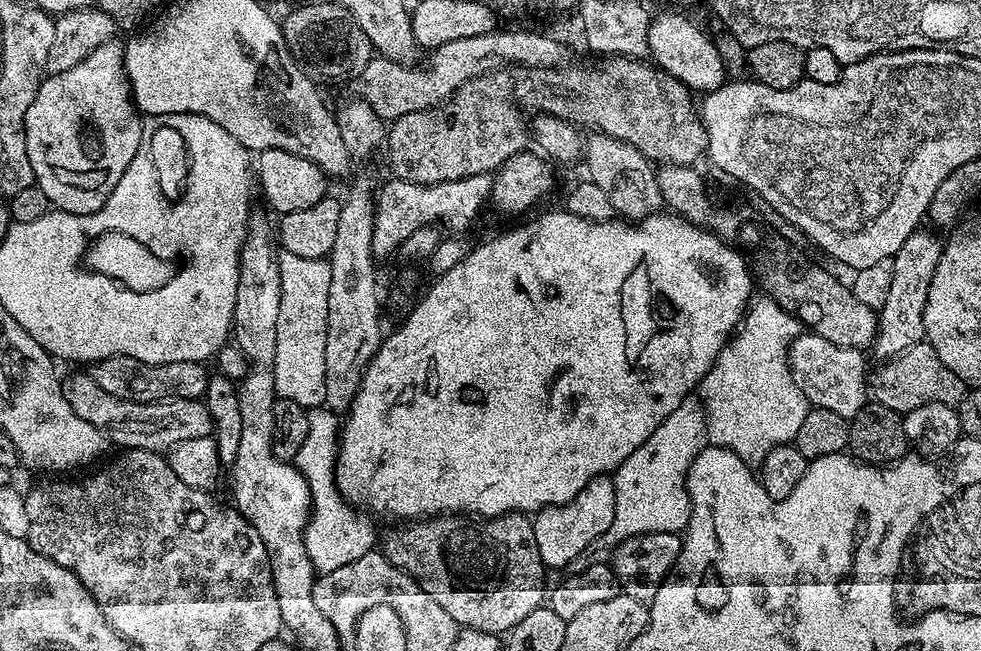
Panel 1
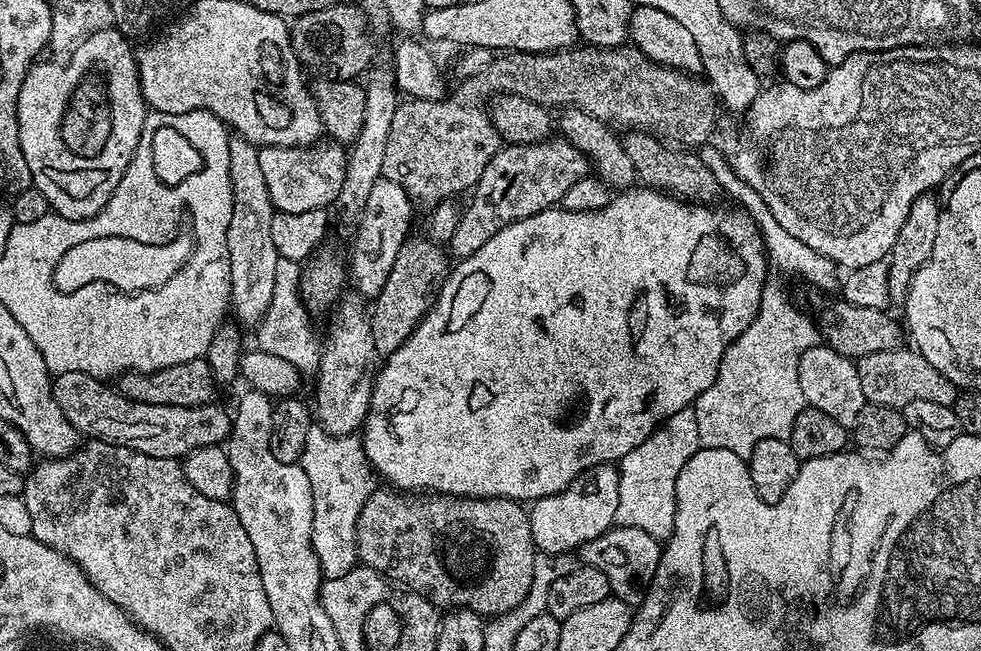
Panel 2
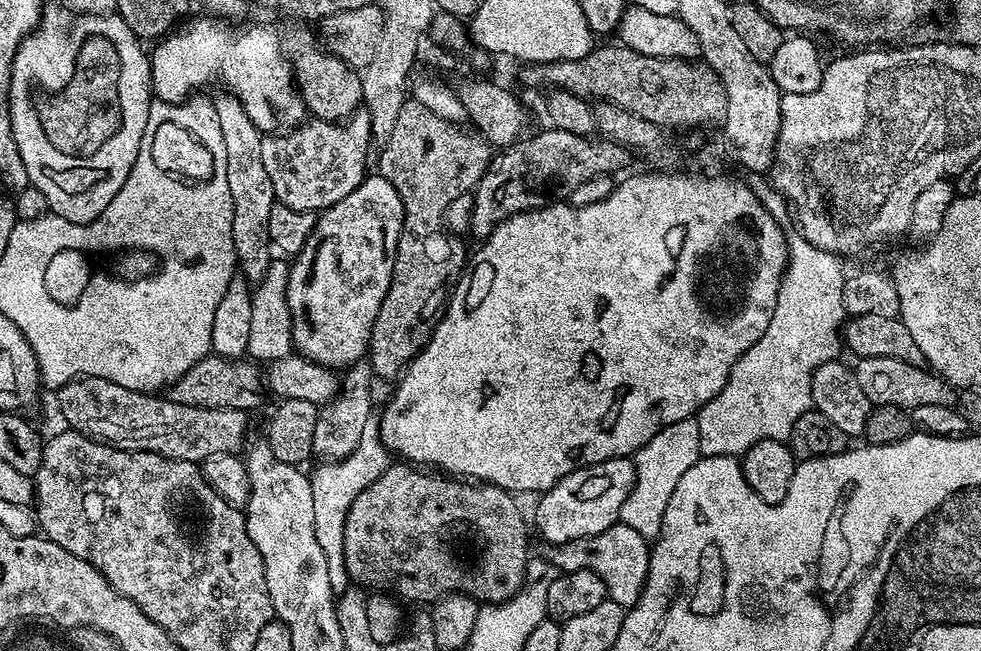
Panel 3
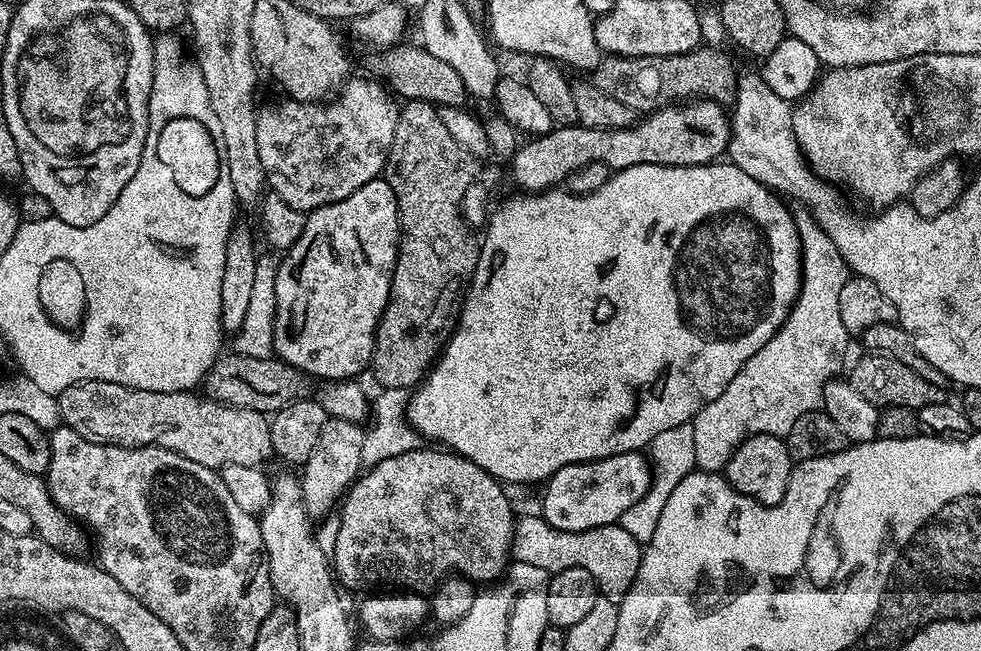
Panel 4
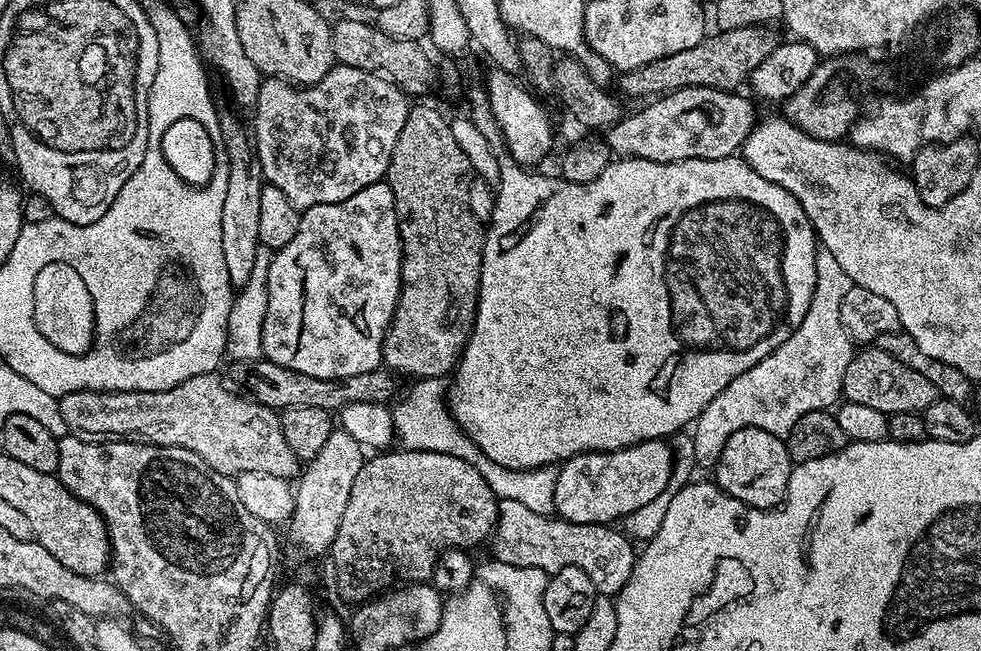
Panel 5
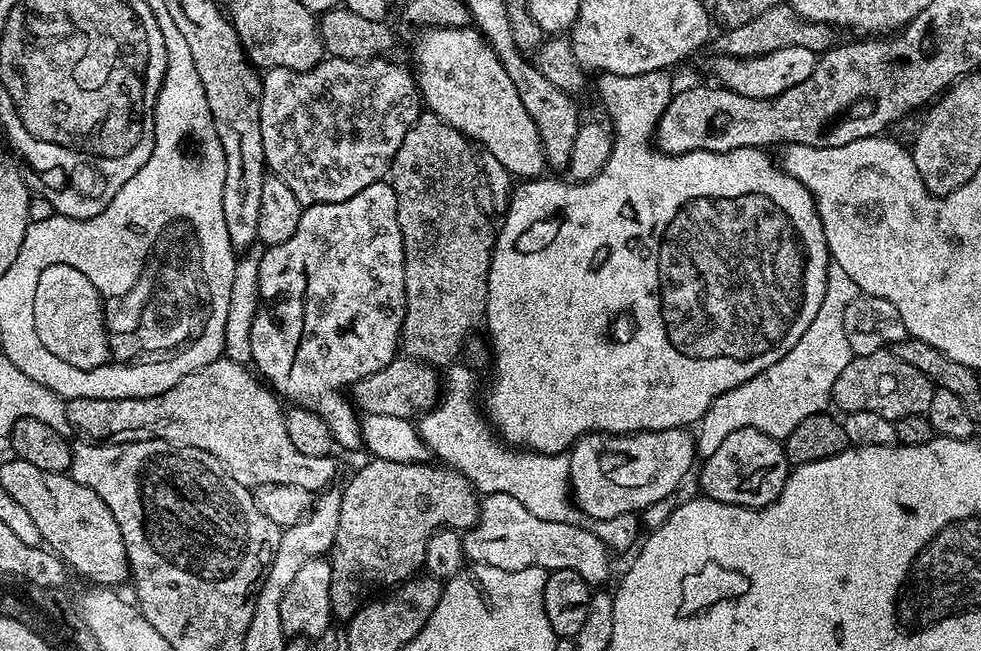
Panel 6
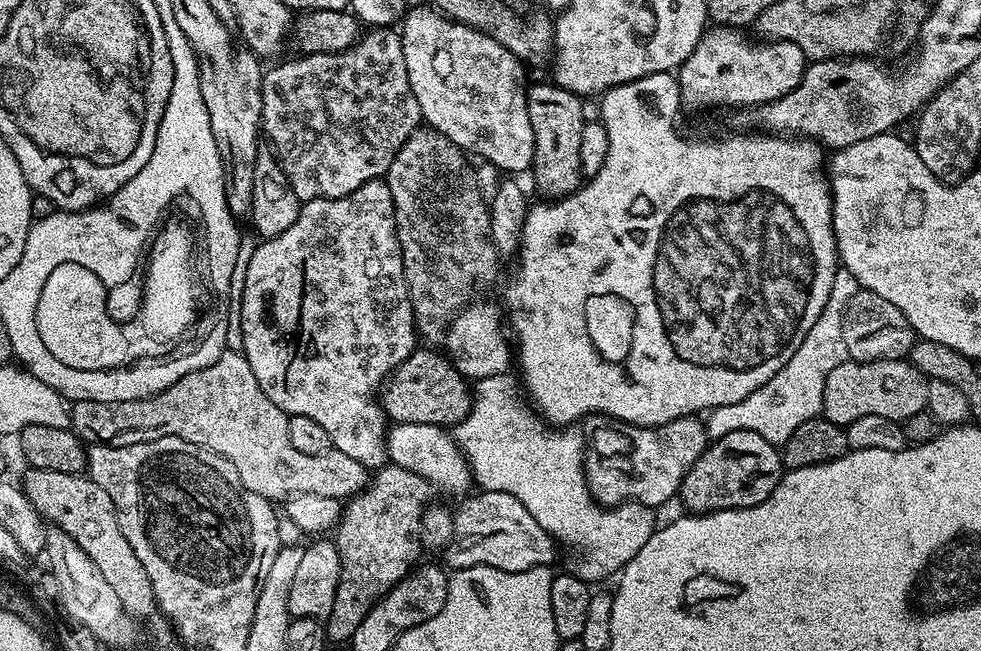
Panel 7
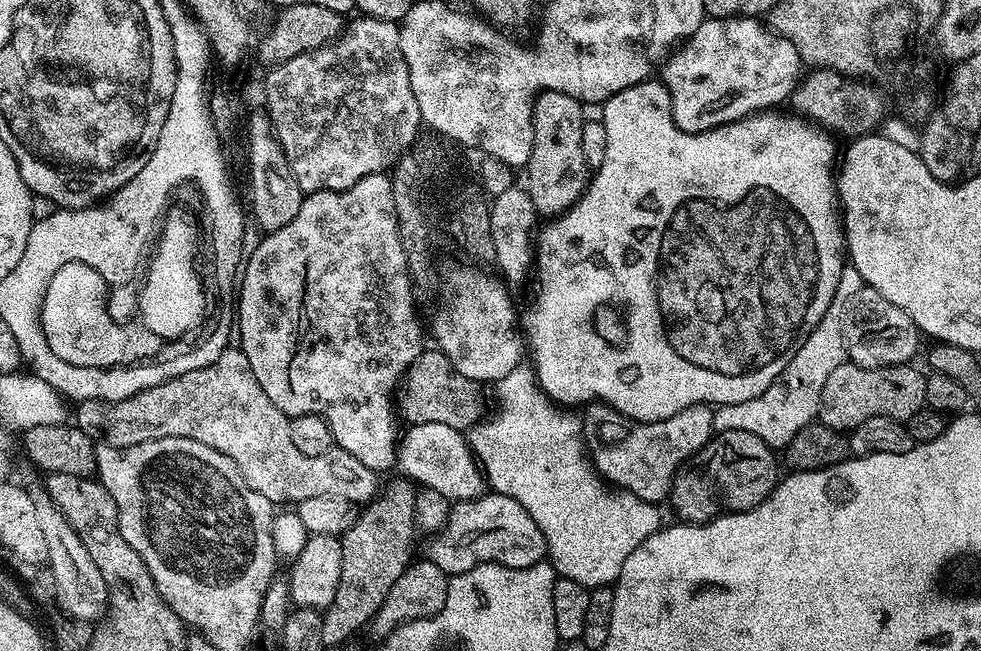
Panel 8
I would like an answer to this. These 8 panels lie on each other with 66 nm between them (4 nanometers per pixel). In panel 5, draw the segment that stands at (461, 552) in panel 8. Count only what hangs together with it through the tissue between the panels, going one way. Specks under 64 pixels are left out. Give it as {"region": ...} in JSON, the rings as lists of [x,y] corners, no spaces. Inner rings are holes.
{"region":[[[513,500],[499,501],[496,510],[496,530],[491,537],[491,544],[492,552],[497,556],[495,559],[501,565],[510,568],[538,568],[544,574],[566,570],[566,566],[578,566],[586,570],[586,574],[590,574],[590,582],[594,582],[599,595],[613,598],[619,596],[622,586],[626,586],[638,555],[633,541],[629,540],[619,527],[607,524],[575,524],[569,520],[549,518],[542,514],[534,514],[534,510],[522,506],[522,502]]]}

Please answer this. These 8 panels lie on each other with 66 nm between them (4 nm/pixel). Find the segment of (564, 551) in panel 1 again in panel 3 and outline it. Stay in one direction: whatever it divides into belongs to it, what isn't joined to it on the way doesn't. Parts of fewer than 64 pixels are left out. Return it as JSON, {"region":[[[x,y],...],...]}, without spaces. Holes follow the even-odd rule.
{"region":[[[615,456],[606,462],[576,468],[537,499],[540,501],[536,504],[535,531],[537,528],[548,539],[549,545],[602,534],[619,521],[622,502],[626,502],[635,481],[635,463],[626,456]]]}

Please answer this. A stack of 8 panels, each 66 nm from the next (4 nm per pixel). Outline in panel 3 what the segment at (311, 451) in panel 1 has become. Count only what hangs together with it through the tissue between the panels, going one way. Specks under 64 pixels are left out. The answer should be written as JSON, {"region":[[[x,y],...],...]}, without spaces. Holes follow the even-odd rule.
{"region":[[[366,424],[358,446],[346,459],[317,463],[317,468],[310,472],[314,494],[314,534],[318,538],[318,546],[322,546],[322,554],[326,554],[326,570],[330,570],[333,593],[344,592],[350,586],[344,553],[346,514],[350,514],[354,498],[358,498],[358,494],[362,494],[370,482],[377,480],[387,470],[389,463],[390,453],[380,436],[380,424]]]}

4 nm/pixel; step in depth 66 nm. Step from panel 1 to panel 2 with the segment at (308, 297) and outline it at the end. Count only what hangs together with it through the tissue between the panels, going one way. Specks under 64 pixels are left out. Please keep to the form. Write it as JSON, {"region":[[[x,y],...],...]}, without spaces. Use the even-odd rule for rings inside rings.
{"region":[[[292,259],[278,260],[277,277],[275,278],[275,296],[271,300],[270,309],[266,312],[263,322],[257,325],[257,347],[268,354],[275,354],[284,358],[301,373],[315,373],[320,366],[322,344],[317,340],[315,332],[310,326],[309,309],[300,294],[302,277],[301,265]]]}

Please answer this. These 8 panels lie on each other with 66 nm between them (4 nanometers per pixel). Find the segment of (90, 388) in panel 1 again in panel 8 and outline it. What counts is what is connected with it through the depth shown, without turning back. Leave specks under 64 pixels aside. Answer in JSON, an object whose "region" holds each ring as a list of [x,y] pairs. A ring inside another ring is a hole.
{"region":[[[229,346],[218,354],[213,364],[205,368],[190,370],[186,374],[172,376],[158,386],[150,386],[130,398],[121,400],[82,400],[75,405],[75,427],[82,430],[82,434],[91,436],[93,441],[103,442],[115,448],[129,448],[138,442],[150,442],[158,438],[190,438],[202,442],[213,453],[221,454],[236,467],[239,479],[250,490],[254,490],[263,497],[272,500],[276,506],[298,506],[306,498],[318,498],[330,494],[334,498],[350,498],[357,506],[367,505],[376,499],[378,489],[376,480],[378,473],[362,466],[358,458],[342,449],[333,447],[331,452],[321,456],[307,456],[290,442],[290,434],[286,427],[289,417],[258,386],[258,378],[254,378],[254,370],[246,362],[246,354],[239,346]]]}

